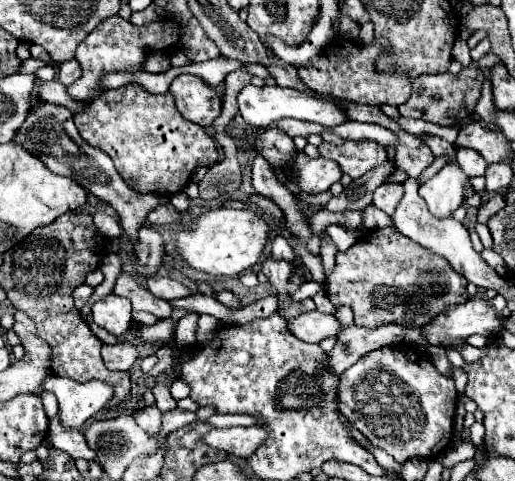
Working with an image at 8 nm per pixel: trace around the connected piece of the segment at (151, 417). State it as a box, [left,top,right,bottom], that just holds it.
[134,405,162,435]

